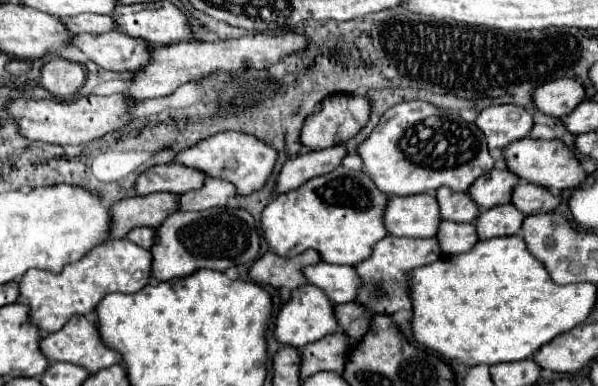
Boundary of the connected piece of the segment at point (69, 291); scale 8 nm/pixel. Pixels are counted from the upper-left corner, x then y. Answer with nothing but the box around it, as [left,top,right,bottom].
[18,239,150,333]

